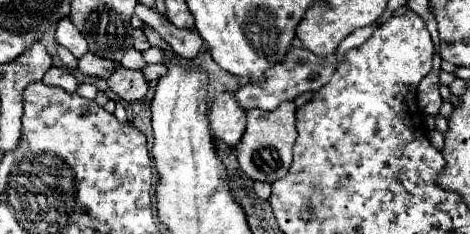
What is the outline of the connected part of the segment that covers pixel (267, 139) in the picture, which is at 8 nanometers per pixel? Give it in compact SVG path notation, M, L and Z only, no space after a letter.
M291 101L281 103L275 111L269 111L269 113L261 111L261 109L251 109L251 111L247 111L247 129L241 137L241 141L235 145L237 161L251 179L273 183L273 181L285 177L285 173L291 165L291 151L293 151L295 137L297 137L295 105Z

